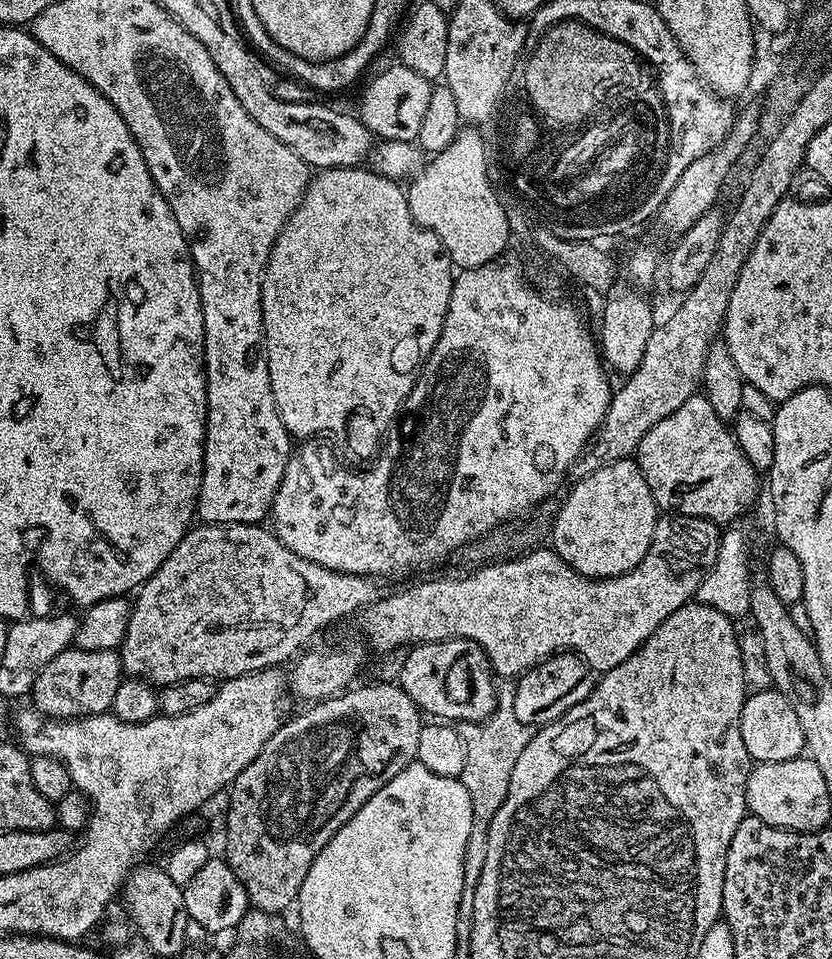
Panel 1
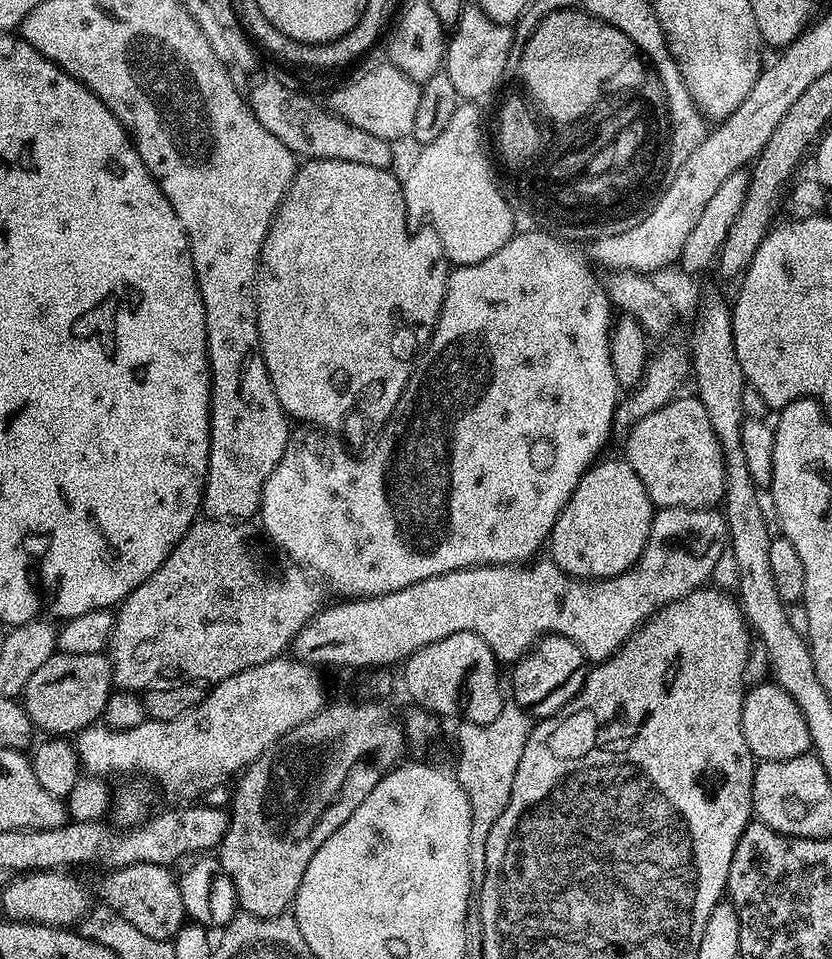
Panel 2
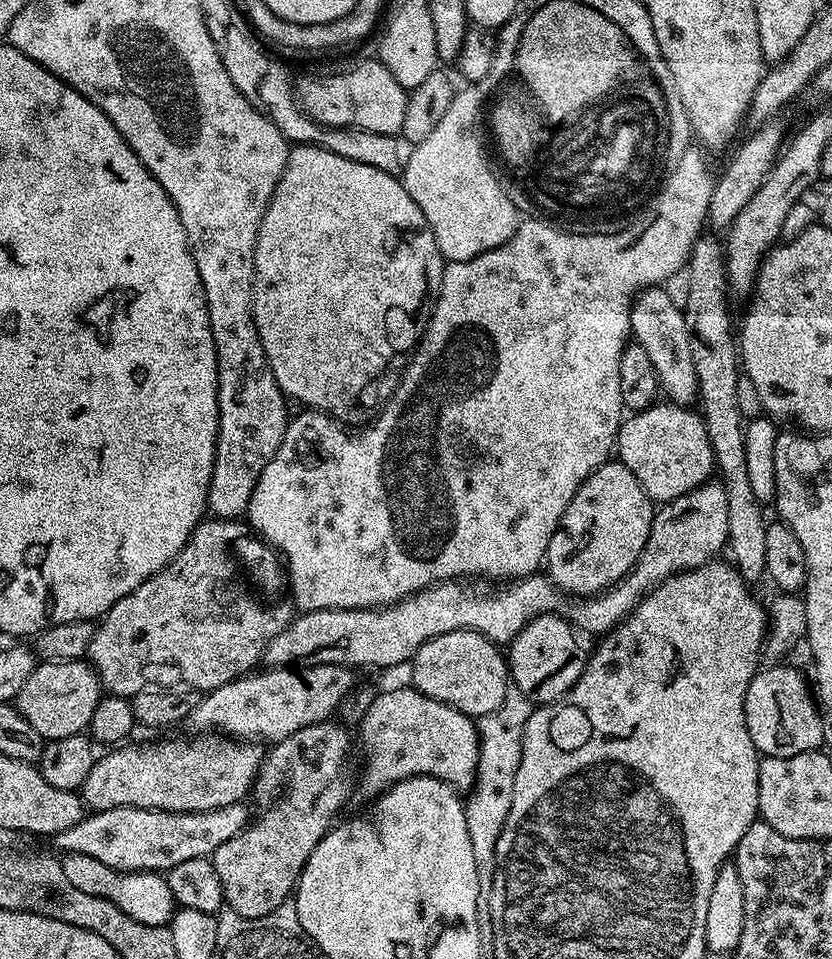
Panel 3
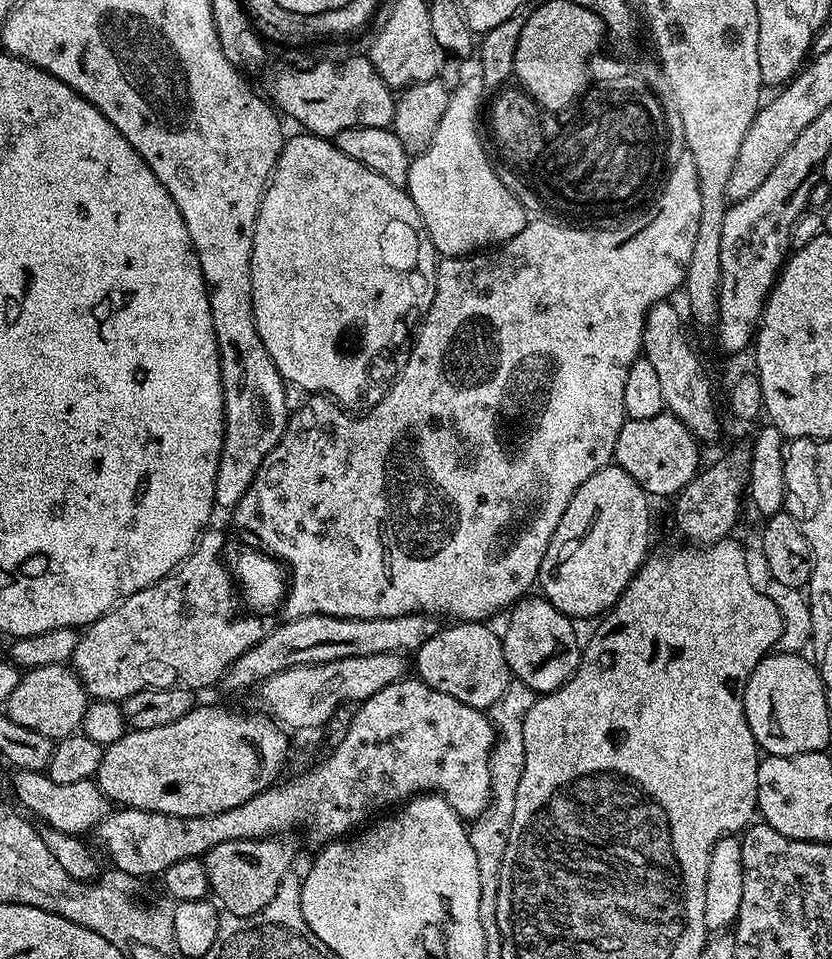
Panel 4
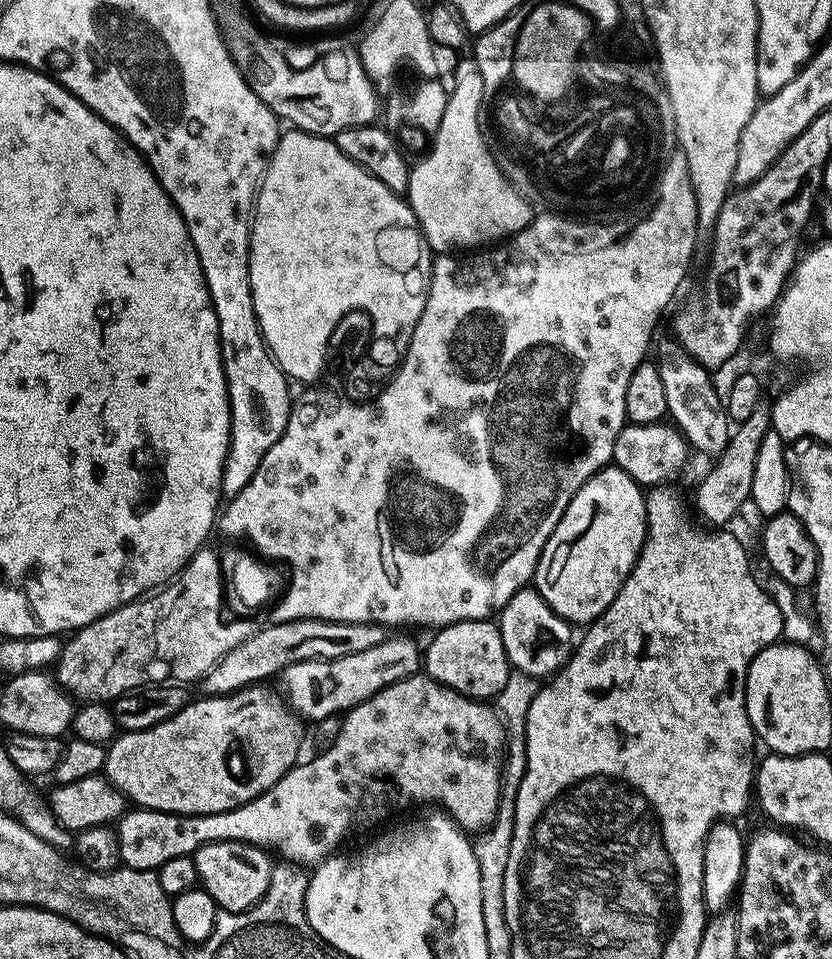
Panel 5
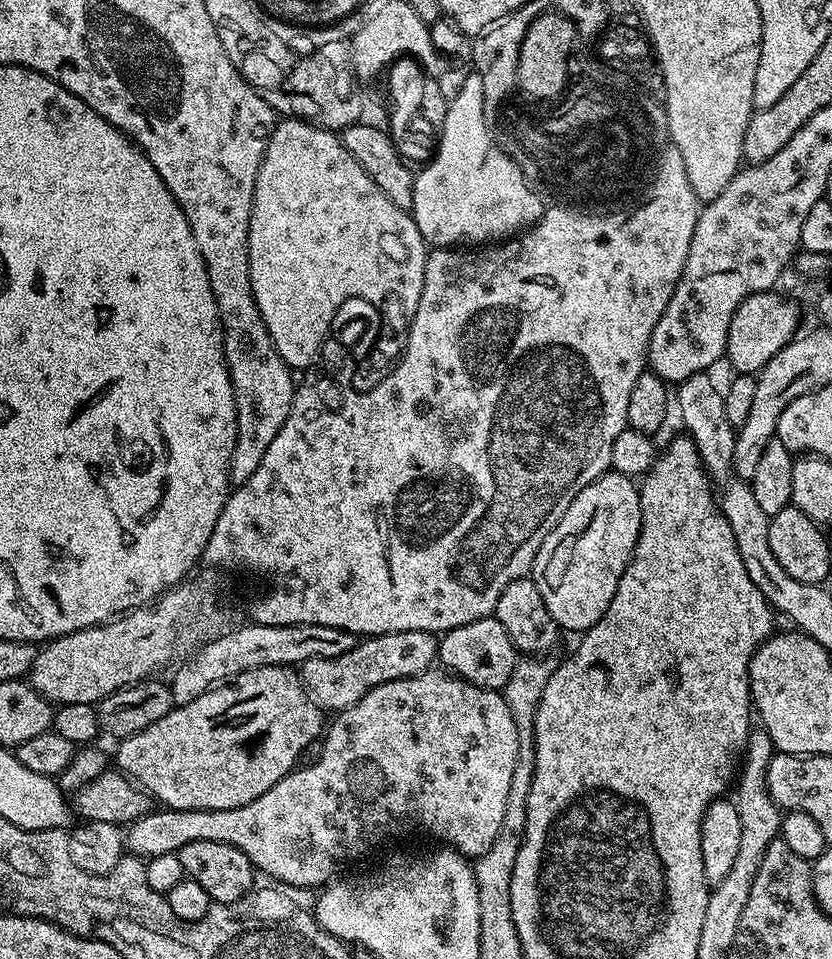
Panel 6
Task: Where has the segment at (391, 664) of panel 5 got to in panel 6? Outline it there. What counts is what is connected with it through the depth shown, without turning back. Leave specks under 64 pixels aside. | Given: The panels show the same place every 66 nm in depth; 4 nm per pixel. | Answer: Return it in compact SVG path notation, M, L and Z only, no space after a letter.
M406 630L361 639L350 650L346 650L346 654L338 654L335 658L310 658L305 664L299 665L298 675L304 691L320 709L343 710L354 706L354 702L374 690L374 686L422 674L429 671L437 660L438 640L433 633Z

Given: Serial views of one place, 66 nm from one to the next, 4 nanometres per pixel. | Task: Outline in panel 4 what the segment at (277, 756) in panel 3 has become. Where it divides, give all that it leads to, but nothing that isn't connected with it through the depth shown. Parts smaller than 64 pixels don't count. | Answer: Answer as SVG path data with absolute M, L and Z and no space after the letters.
M280 838L231 840L205 852L202 861L215 903L229 916L252 916L274 898L280 879L289 871L288 848Z

